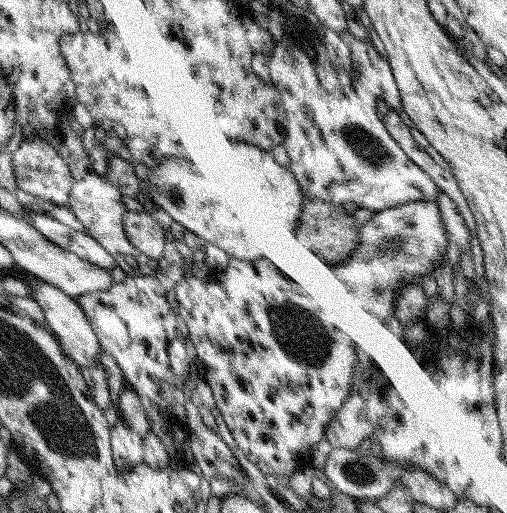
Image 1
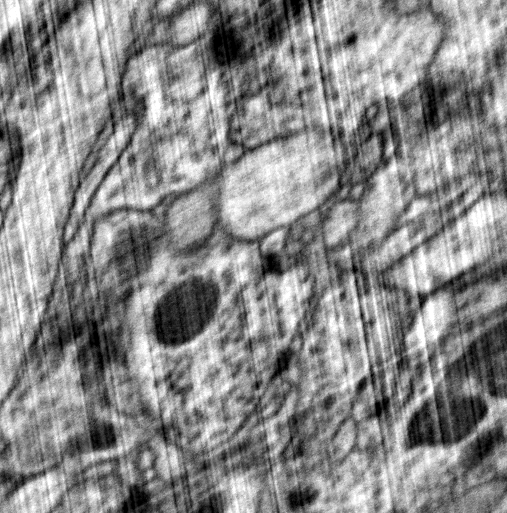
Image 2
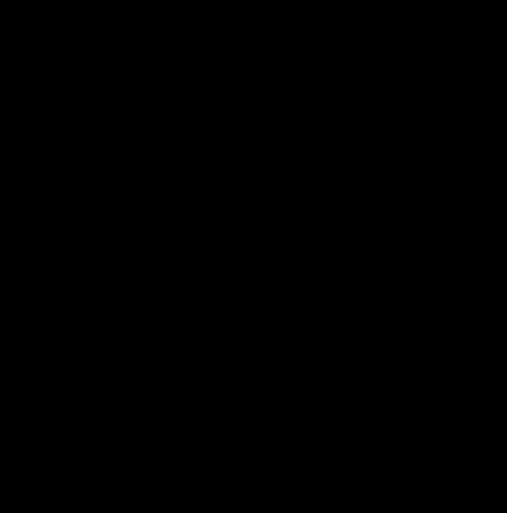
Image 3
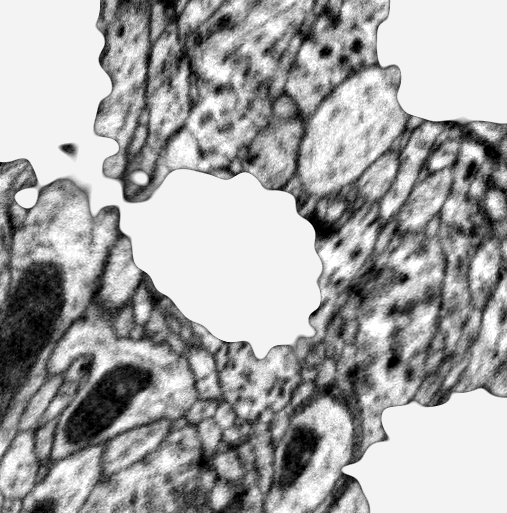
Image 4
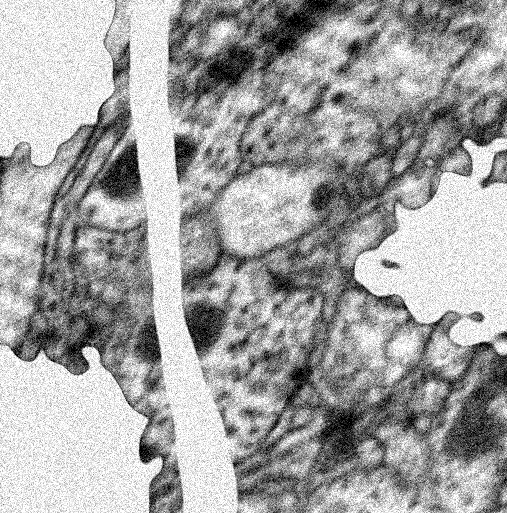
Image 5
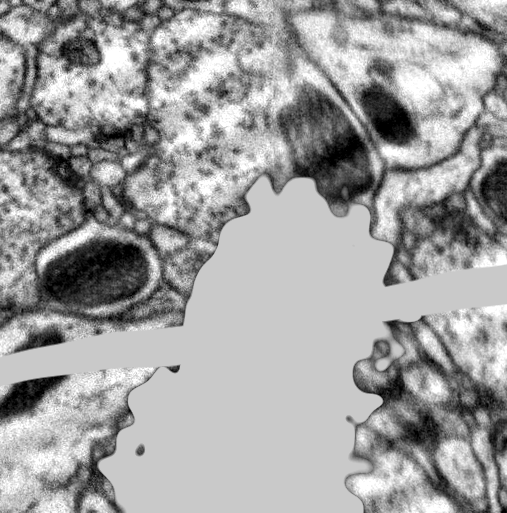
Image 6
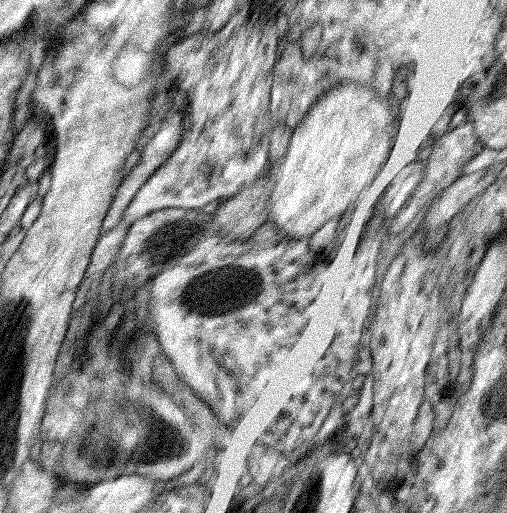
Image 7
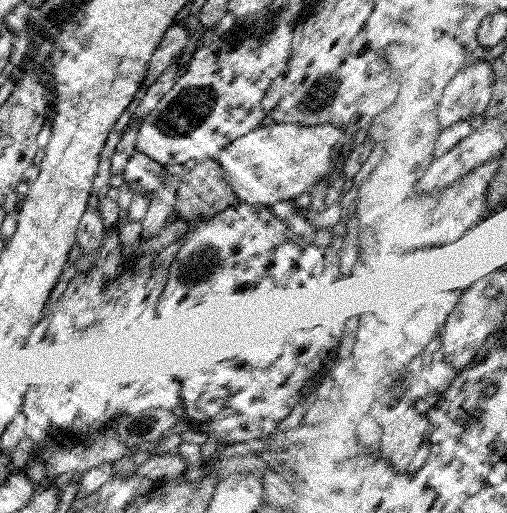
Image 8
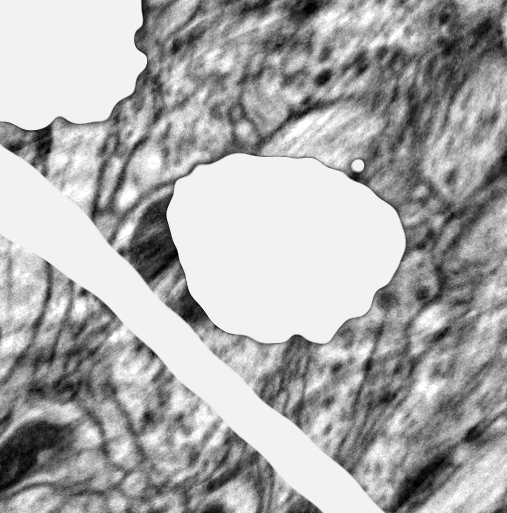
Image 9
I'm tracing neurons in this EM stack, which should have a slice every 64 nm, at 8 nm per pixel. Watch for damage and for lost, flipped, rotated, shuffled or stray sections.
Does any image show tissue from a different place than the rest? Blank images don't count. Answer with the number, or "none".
6

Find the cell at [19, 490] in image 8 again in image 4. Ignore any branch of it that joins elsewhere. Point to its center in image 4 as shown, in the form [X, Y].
[18, 474]

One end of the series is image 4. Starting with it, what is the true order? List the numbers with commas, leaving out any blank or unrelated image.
4, 9, 7, 2, 1, 5, 8

